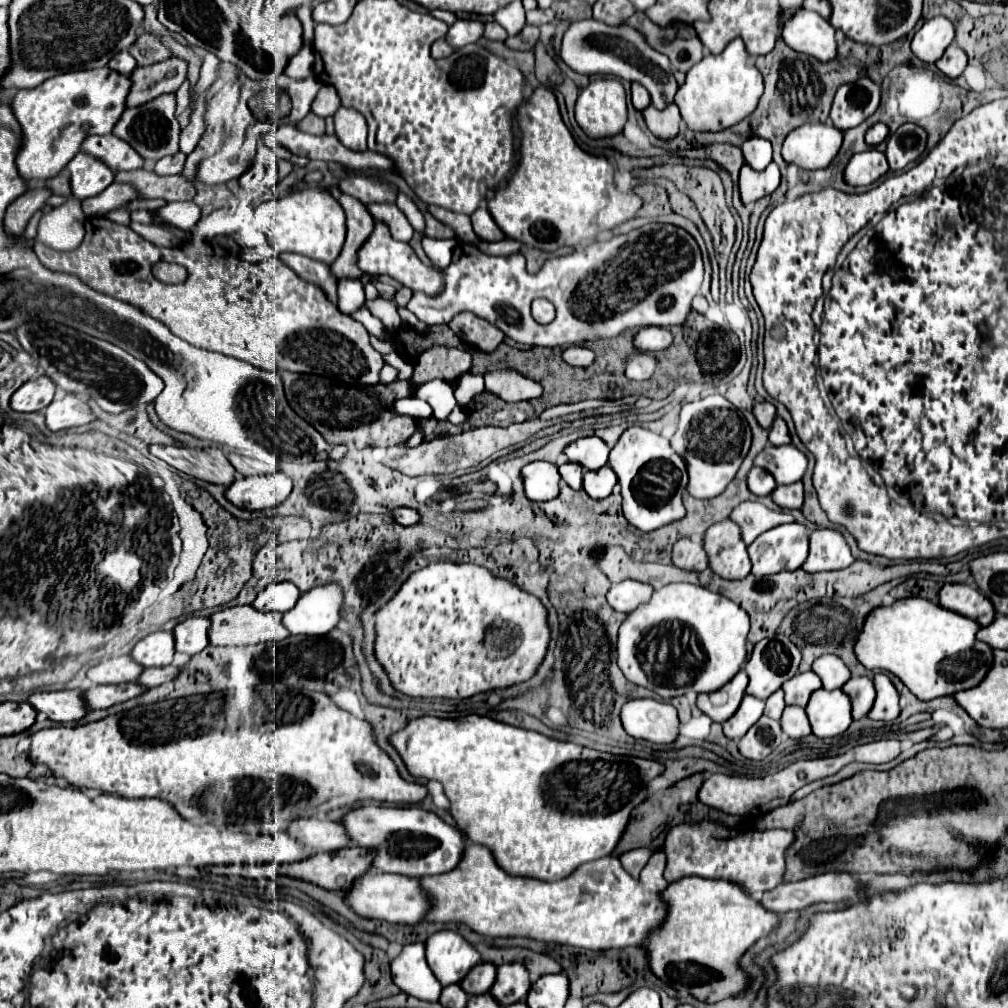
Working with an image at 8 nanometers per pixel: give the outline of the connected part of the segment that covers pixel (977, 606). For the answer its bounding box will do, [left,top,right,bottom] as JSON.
[938,584,994,626]

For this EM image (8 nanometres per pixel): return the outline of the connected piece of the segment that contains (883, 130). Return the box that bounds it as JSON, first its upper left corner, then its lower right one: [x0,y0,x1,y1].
[866,122,888,146]

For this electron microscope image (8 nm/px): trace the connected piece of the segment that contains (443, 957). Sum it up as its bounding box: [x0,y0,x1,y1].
[426,930,480,986]

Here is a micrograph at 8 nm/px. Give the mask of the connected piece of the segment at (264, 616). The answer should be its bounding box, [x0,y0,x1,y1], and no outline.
[210,606,290,646]

